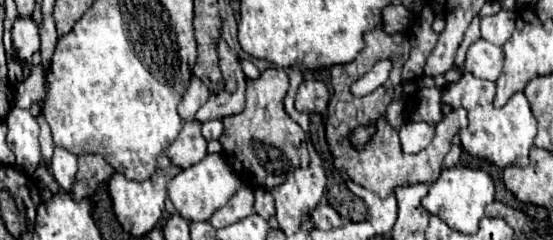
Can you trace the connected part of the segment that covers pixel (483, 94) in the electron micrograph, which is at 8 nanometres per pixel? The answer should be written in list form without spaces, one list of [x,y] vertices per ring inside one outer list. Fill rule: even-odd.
[[[464,73],[458,83],[446,85],[442,91],[442,101],[450,107],[464,107],[468,111],[468,127],[459,132],[461,147],[464,151],[478,155],[482,159],[492,161],[498,167],[526,167],[528,165],[528,153],[534,147],[536,137],[536,117],[532,115],[530,103],[524,93],[516,93],[504,107],[496,109],[492,105],[494,97],[494,83],[482,81],[474,77],[472,73]]]

